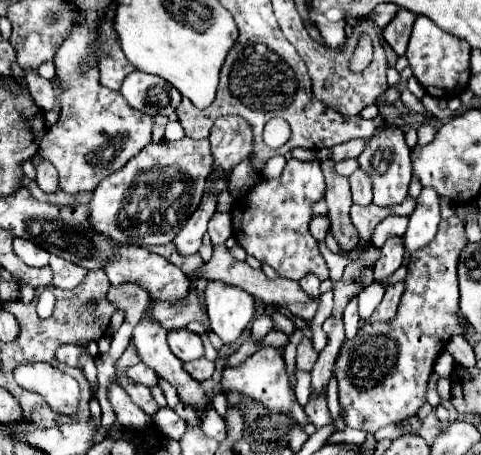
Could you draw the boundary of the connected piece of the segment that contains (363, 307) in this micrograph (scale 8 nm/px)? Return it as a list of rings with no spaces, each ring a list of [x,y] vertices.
[[[378,283],[368,285],[358,294],[358,308],[361,319],[367,320],[371,317],[375,308],[384,296],[385,290]]]

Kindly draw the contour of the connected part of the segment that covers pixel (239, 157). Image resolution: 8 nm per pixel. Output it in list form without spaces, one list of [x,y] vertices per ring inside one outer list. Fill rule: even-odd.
[[[237,115],[219,117],[209,135],[215,167],[231,171],[253,151],[253,133],[245,119]]]

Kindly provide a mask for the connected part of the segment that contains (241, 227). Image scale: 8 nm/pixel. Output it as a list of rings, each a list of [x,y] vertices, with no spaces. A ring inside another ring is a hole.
[[[289,159],[281,177],[265,179],[243,193],[231,211],[237,243],[261,263],[271,265],[281,277],[299,281],[313,273],[319,281],[329,279],[329,267],[309,233],[311,207],[325,195],[325,179],[319,161]]]

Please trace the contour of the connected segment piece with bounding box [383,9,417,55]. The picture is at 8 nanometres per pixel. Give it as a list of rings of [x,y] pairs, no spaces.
[[[399,9],[399,13],[395,15],[395,19],[383,29],[385,41],[391,45],[391,49],[397,55],[405,55],[407,41],[409,41],[409,35],[411,35],[411,29],[413,29],[415,19],[417,19],[417,15],[413,11]]]

